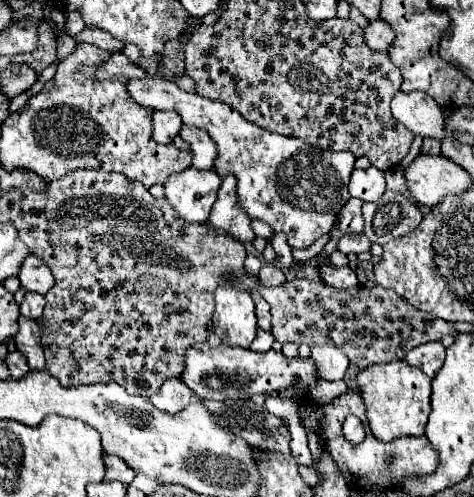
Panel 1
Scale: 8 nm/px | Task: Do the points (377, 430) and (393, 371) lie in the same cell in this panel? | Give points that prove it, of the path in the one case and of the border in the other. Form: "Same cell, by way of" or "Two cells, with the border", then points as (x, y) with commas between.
Same cell, by way of (381, 407)

